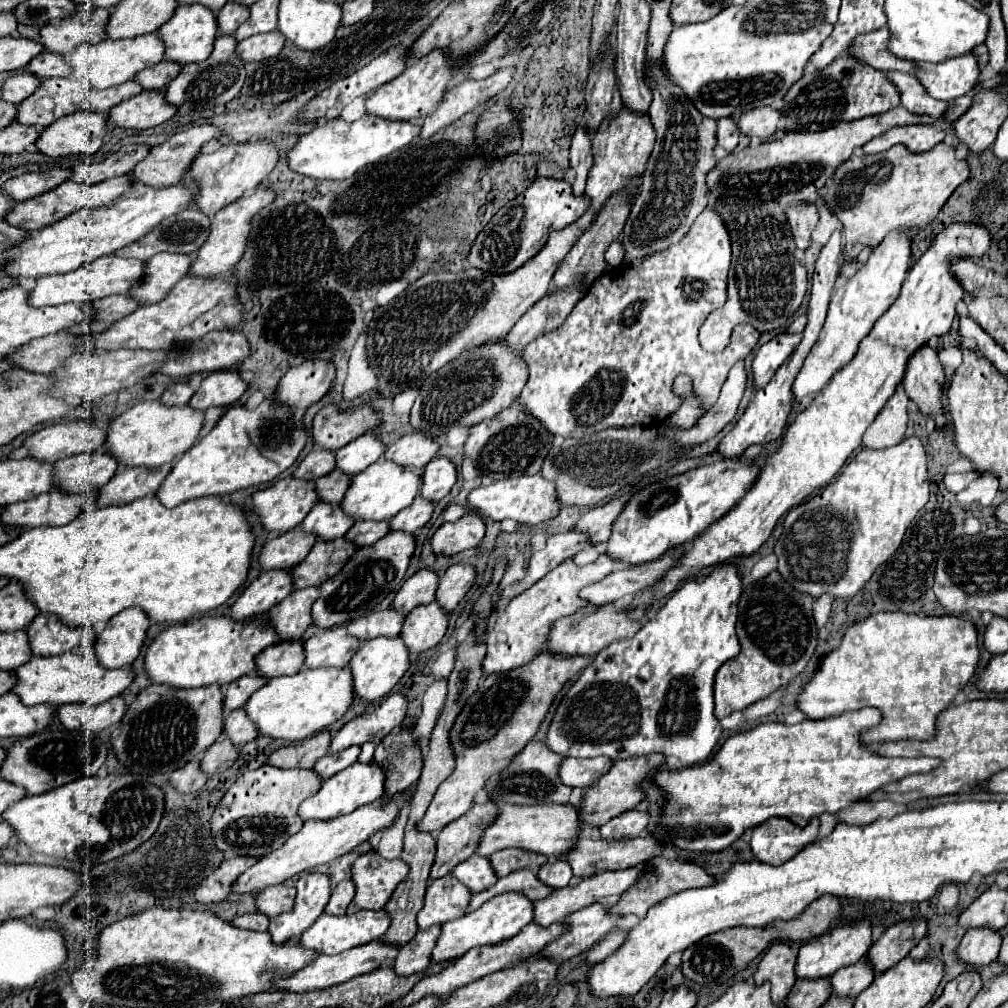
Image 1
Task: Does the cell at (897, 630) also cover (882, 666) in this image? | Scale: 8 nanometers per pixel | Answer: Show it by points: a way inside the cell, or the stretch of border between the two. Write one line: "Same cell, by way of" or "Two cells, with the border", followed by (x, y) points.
Same cell, by way of (886, 647)

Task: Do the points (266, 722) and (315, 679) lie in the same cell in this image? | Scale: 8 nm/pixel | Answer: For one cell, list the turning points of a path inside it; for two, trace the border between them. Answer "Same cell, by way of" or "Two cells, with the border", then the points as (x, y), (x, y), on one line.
Same cell, by way of (288, 708)

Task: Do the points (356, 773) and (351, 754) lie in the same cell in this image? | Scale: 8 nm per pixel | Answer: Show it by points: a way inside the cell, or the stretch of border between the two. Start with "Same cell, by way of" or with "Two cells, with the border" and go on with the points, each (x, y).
Two cells, with the border (323, 781), (358, 761)

